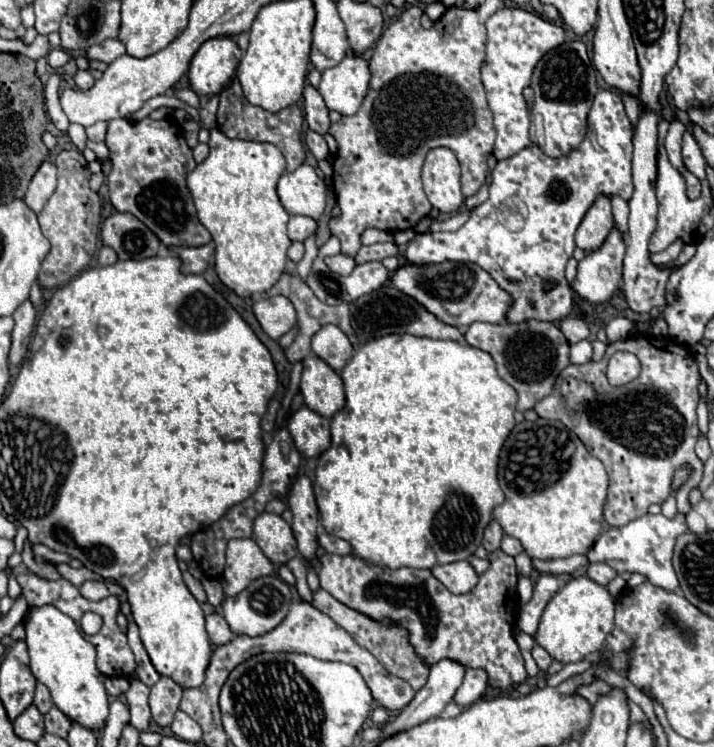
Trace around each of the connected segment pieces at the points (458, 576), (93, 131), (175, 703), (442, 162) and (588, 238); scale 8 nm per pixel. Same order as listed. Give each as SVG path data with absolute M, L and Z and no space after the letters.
M467 560L461 562L451 562L451 564L441 564L433 566L433 576L445 584L445 588L453 594L467 594L469 590L475 588L477 584L477 572Z
M97 122L89 128L85 128L87 132L87 138L89 140L95 140L95 142L103 142L105 140L105 132L107 132L107 122Z
M163 676L153 688L149 696L149 708L151 716L159 726L169 726L173 722L173 716L179 708L181 700L181 686L175 684L171 678Z
M435 148L427 154L423 166L423 188L441 214L453 214L463 206L459 160L449 148Z
M599 194L575 232L575 244L581 250L591 252L593 248L599 248L605 242L605 236L609 234L611 228L613 228L611 202L605 194Z

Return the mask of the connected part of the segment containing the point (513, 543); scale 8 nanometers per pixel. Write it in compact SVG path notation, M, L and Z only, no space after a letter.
M503 536L503 542L501 542L501 550L509 556L517 556L519 552L523 552L523 546L517 538L511 538L511 536Z

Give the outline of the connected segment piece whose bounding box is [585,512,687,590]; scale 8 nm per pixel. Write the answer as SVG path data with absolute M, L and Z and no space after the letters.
M681 512L675 518L667 518L663 514L657 514L657 516L645 514L637 520L631 520L629 524L625 524L621 528L605 530L585 556L587 556L589 564L605 562L611 568L615 568L619 574L637 572L637 574L643 574L651 584L657 584L659 588L677 590L679 584L677 584L677 576L671 566L671 556L673 556L673 546L675 546L677 536L683 534L685 530L687 530L685 514L681 514Z

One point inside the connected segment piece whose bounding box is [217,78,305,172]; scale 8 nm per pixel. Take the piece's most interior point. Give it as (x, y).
(236, 117)

